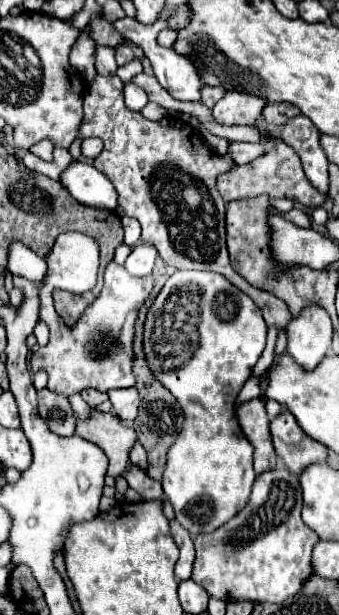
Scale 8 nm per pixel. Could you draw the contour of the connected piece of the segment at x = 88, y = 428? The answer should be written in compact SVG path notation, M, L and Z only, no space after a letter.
M96 408L90 410L90 416L78 418L76 434L94 442L104 450L110 460L108 474L120 476L128 462L128 452L136 442L136 432L132 426L120 424L120 420L110 412L100 412Z

